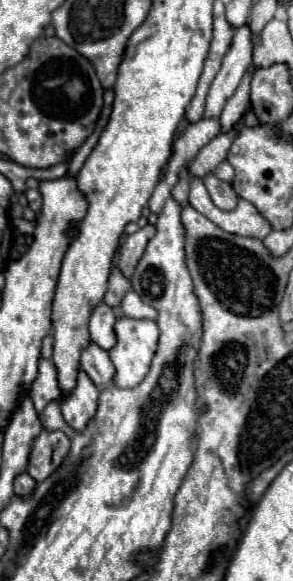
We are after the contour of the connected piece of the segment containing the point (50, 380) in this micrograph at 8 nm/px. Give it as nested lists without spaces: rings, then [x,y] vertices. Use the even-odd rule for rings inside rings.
[[[41,358],[39,362],[39,374],[35,384],[31,386],[31,400],[37,412],[41,412],[51,400],[59,398],[59,384],[57,384],[57,368],[51,360]]]

